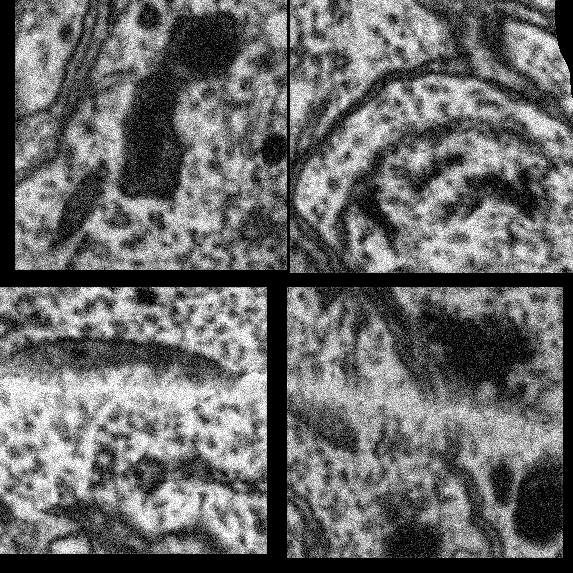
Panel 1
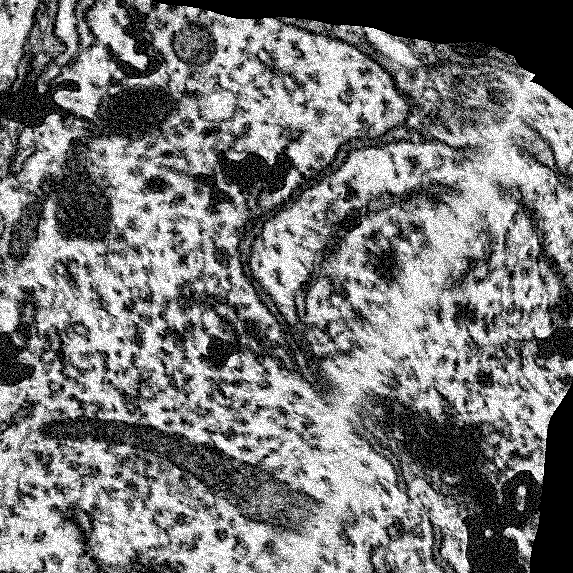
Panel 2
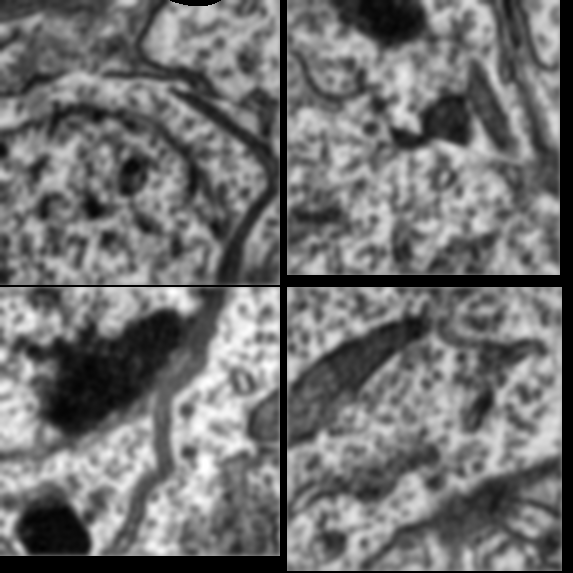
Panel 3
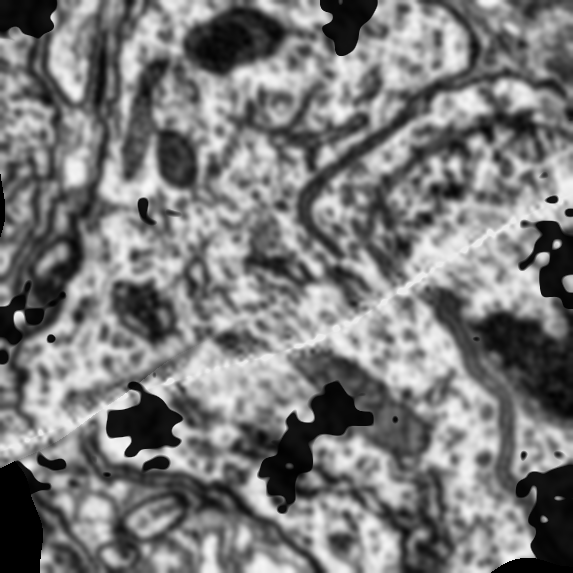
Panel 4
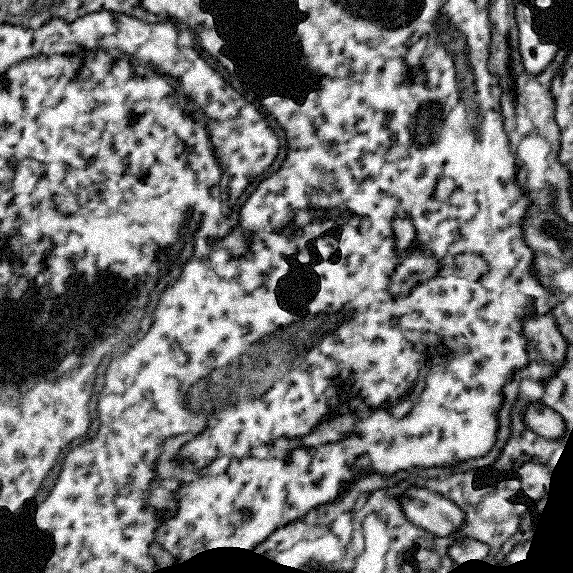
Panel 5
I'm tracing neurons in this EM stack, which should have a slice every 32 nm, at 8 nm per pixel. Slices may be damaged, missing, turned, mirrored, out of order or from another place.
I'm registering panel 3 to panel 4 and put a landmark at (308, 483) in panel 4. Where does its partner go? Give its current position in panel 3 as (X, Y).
(364, 483)

